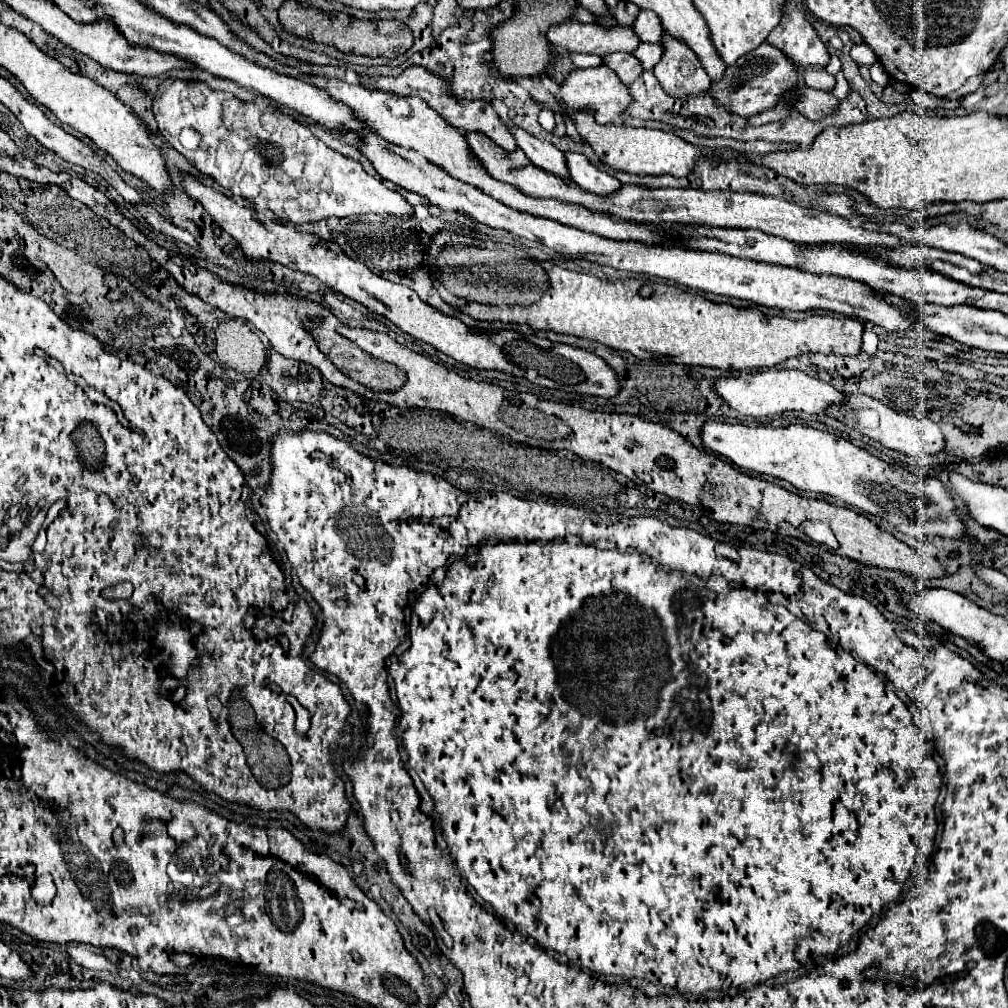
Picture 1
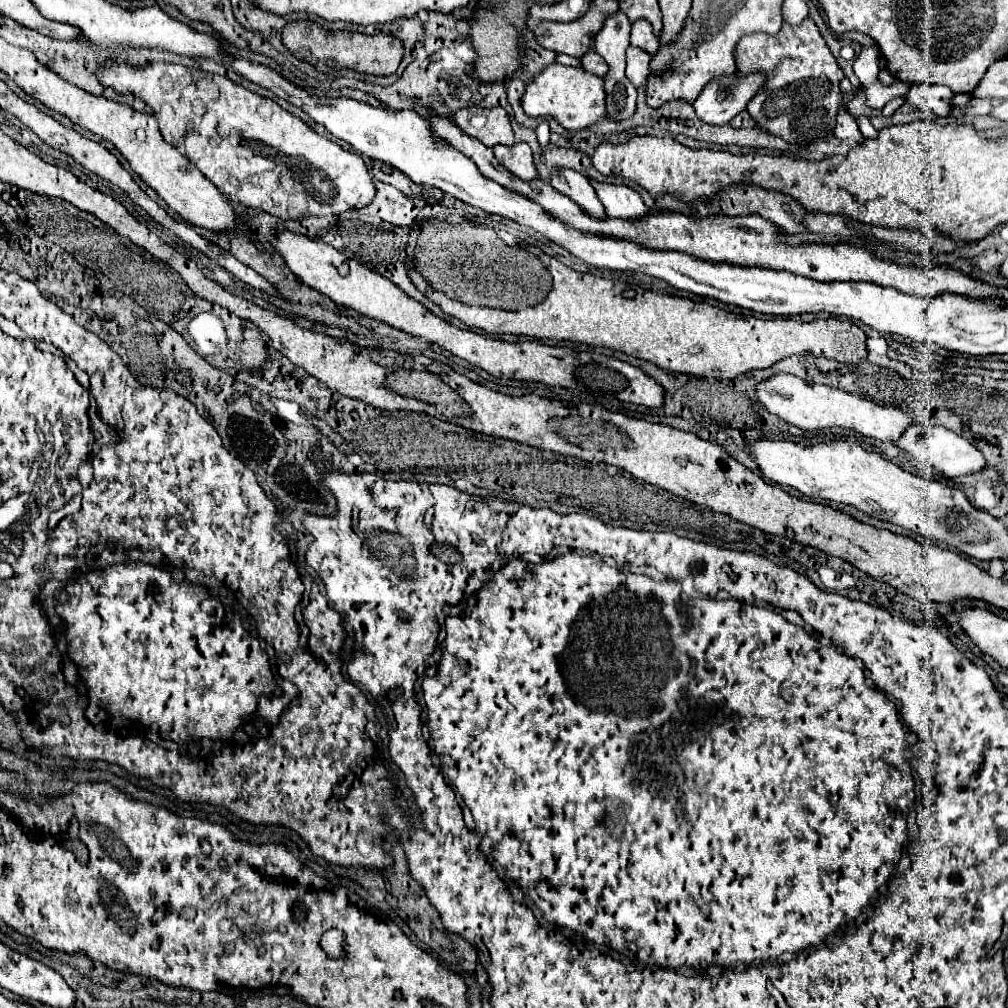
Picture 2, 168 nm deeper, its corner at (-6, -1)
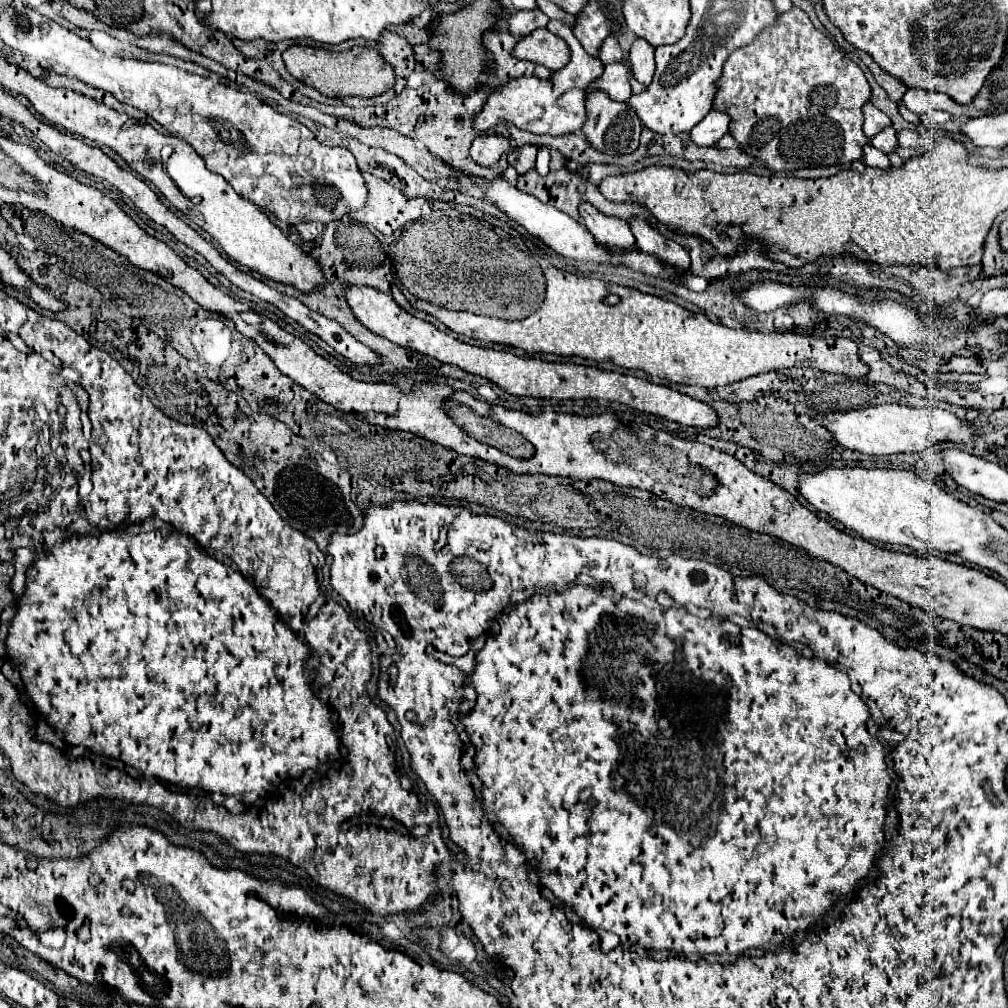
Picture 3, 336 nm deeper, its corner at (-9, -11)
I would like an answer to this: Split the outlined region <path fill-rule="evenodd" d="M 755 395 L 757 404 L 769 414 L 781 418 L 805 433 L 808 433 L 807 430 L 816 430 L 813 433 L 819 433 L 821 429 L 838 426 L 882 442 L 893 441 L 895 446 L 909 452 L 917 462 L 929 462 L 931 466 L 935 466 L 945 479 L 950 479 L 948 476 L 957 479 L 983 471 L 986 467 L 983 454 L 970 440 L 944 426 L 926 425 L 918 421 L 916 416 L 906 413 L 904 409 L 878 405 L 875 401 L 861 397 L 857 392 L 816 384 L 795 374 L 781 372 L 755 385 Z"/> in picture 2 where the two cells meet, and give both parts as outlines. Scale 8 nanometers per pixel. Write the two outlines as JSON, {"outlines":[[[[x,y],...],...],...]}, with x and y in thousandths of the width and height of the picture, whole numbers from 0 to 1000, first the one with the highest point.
{"outlines":[[[[779,369],[768,371],[749,382],[749,392],[751,401],[763,411],[775,415],[799,430],[802,430],[801,427],[810,427],[807,430],[813,430],[814,426],[831,423],[865,436],[881,438],[893,436],[900,423],[911,418],[909,413],[899,410],[897,406],[871,402],[868,398],[854,394],[850,389],[810,381]]],[[[914,418],[902,421],[893,436],[886,438],[886,440],[894,446],[902,448],[910,458],[922,458],[924,462],[928,462],[938,475],[942,475],[940,472],[946,472],[945,475],[949,475],[975,467],[975,464],[978,463],[975,450],[971,448],[970,444],[967,444],[967,441],[963,440],[962,437],[933,422],[919,422]]]]}

